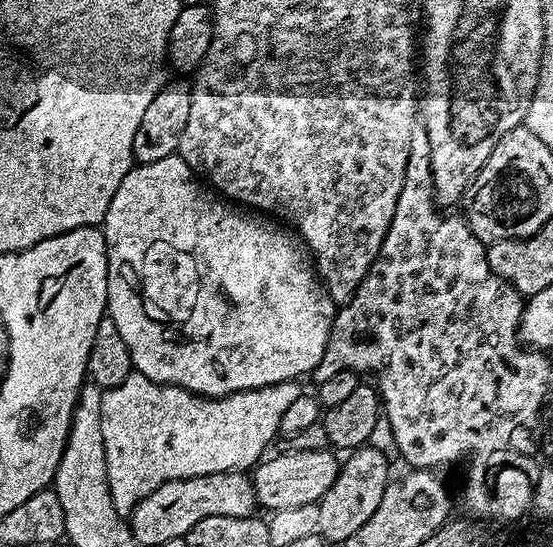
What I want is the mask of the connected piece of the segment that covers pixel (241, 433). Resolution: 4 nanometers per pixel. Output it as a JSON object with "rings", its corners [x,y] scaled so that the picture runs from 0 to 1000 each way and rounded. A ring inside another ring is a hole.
{"rings":[[[242,678],[224,700],[190,713],[184,793],[210,934],[241,938],[250,918],[306,879],[410,865],[414,857],[445,861],[465,850],[488,804],[505,797],[514,751],[542,720],[535,706],[532,697],[508,697],[409,726],[363,726]]]}

